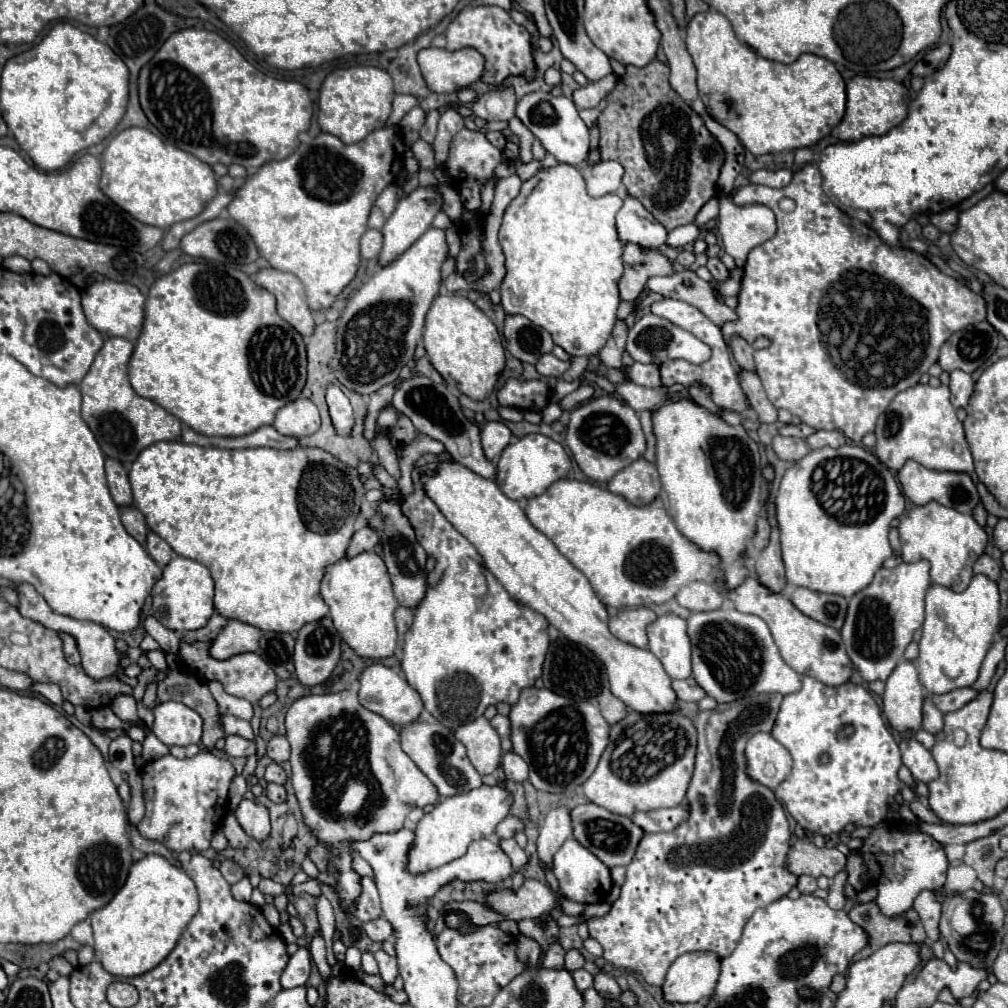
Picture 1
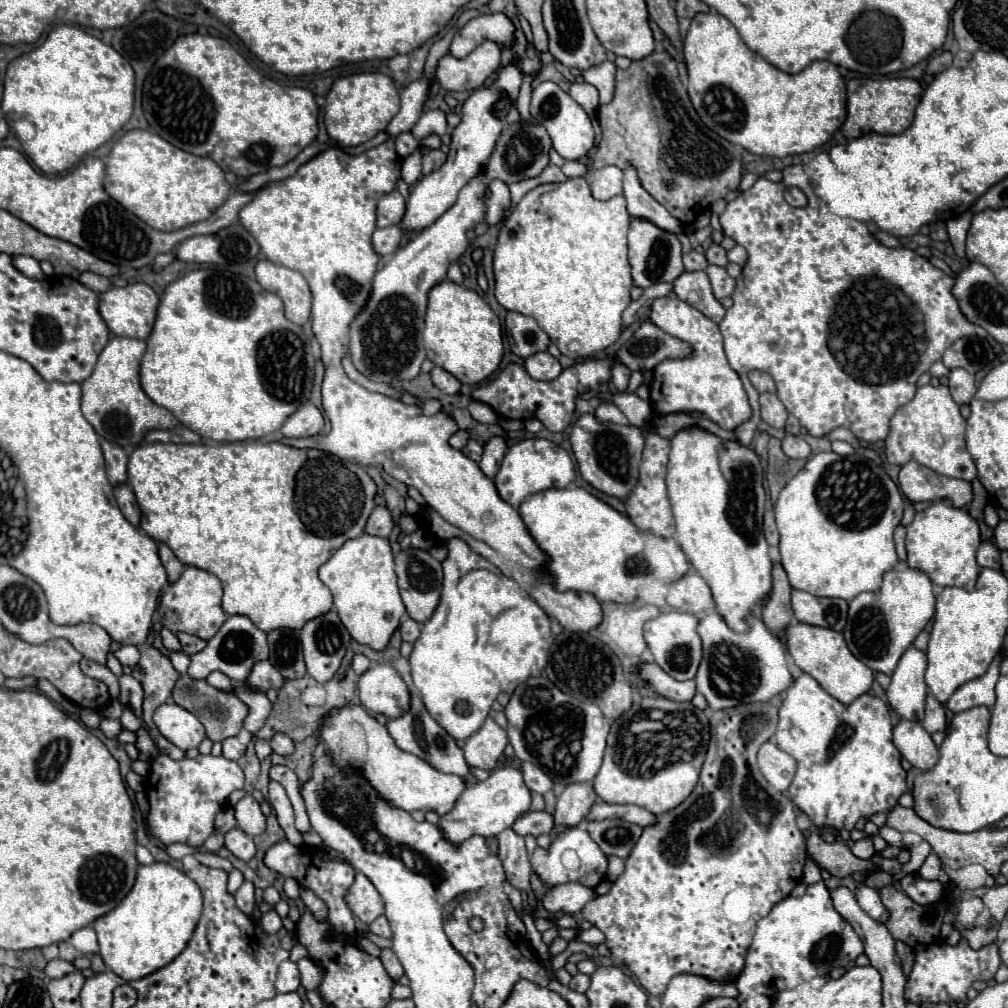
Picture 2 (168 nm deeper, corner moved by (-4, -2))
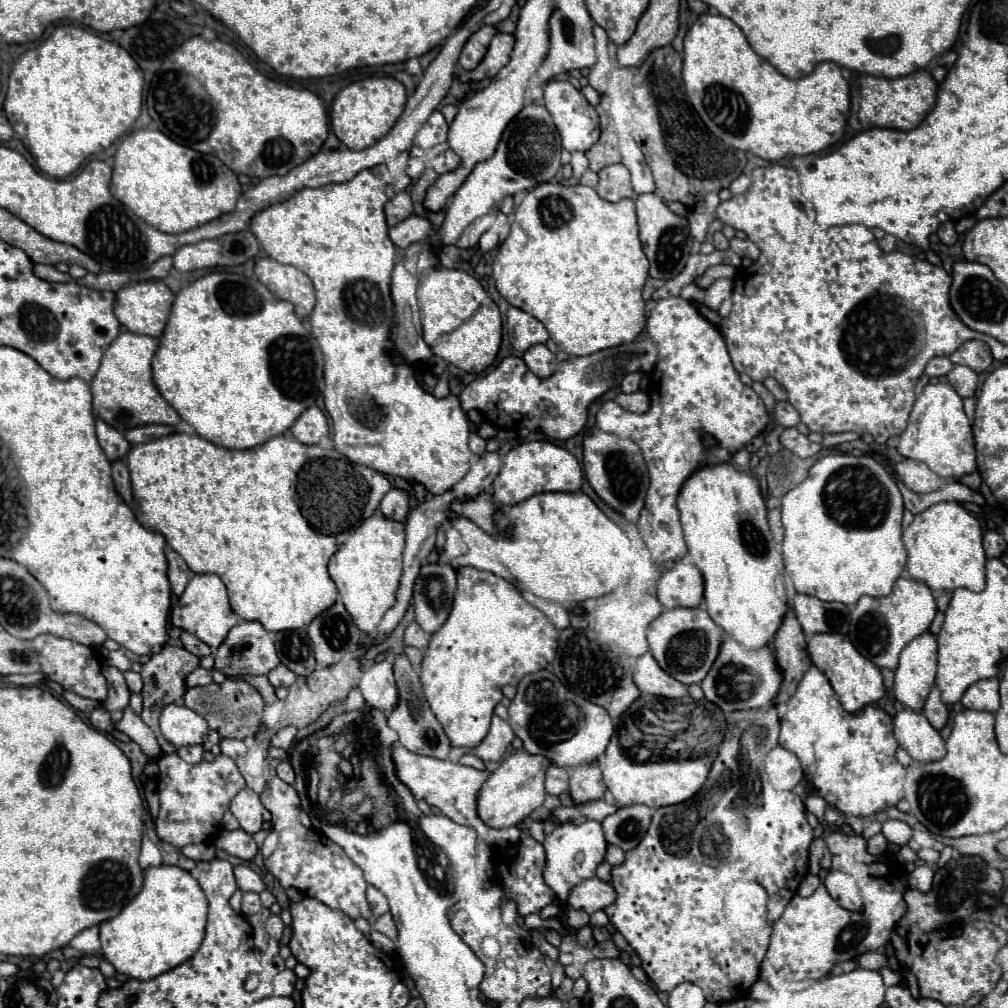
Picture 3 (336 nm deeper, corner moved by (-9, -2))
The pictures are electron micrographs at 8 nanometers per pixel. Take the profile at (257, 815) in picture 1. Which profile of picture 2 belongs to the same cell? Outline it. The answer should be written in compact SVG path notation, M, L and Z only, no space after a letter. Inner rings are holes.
M244 795L234 805L234 815L238 821L238 827L248 835L260 835L266 829L266 817L260 811L260 805L254 801L252 795Z

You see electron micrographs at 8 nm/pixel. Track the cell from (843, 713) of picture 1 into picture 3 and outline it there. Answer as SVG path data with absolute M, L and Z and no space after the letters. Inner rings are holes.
M811 667L805 673L795 695L787 701L787 713L781 721L779 745L793 751L799 757L801 765L805 765L807 795L821 795L829 807L835 807L843 815L875 815L887 807L897 805L903 799L905 769L895 757L899 745L893 737L893 719L885 709L877 705L867 705L855 713L847 713L841 707L827 677L817 667Z

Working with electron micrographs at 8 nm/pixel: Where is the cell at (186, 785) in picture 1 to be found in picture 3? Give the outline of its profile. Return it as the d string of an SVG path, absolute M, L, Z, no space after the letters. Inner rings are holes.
M171 753L171 755L163 755L159 761L159 783L157 783L157 791L159 791L159 817L157 817L157 835L161 841L181 849L189 843L203 843L207 841L215 831L217 831L217 819L223 817L223 813L229 809L231 799L245 787L245 779L239 773L237 765L233 759L225 757L225 755L217 755L213 761L201 761L201 763L185 763L179 755Z

